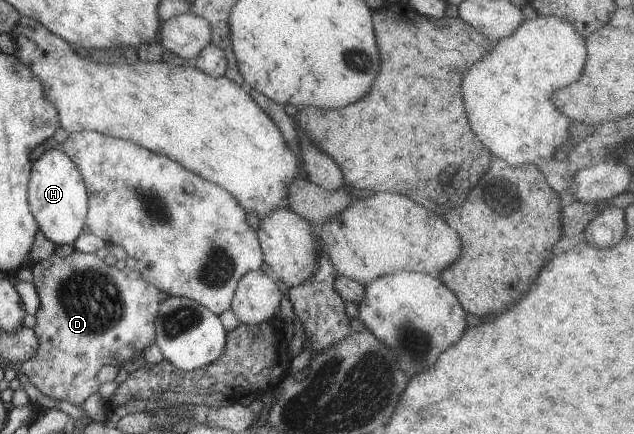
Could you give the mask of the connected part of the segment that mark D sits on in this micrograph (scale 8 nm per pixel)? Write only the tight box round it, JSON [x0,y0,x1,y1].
[19,250,166,408]

